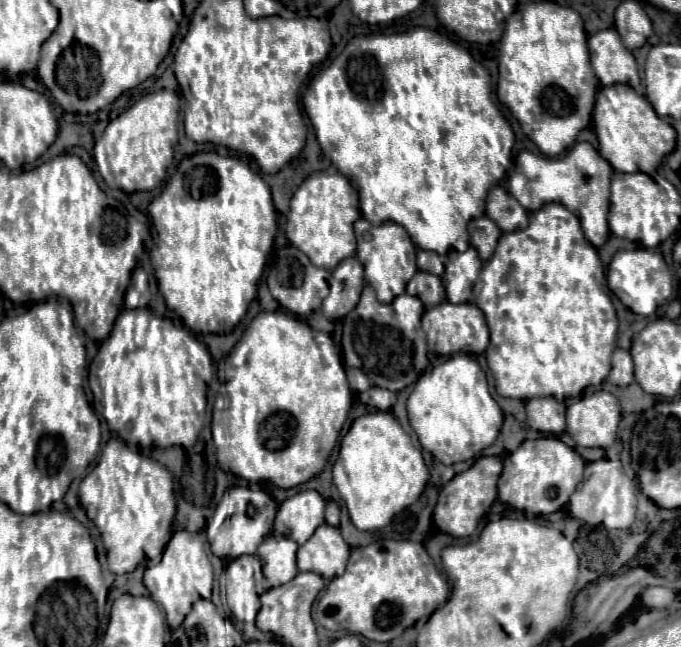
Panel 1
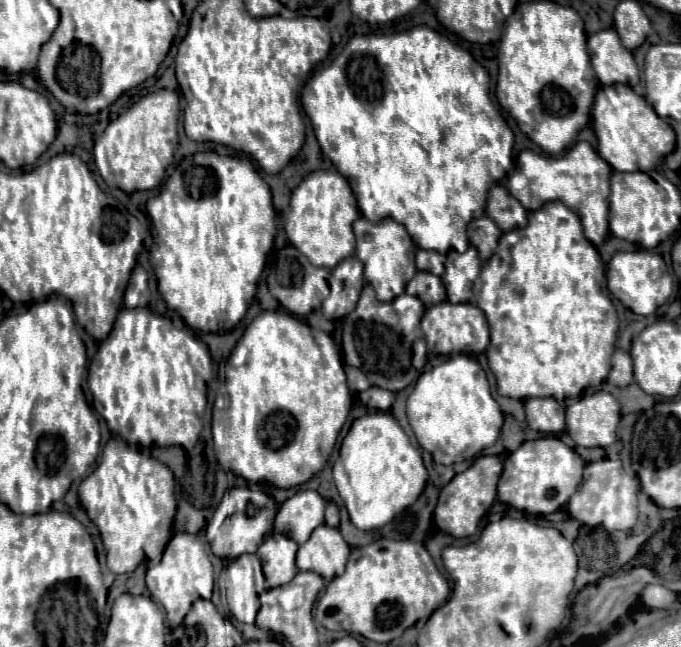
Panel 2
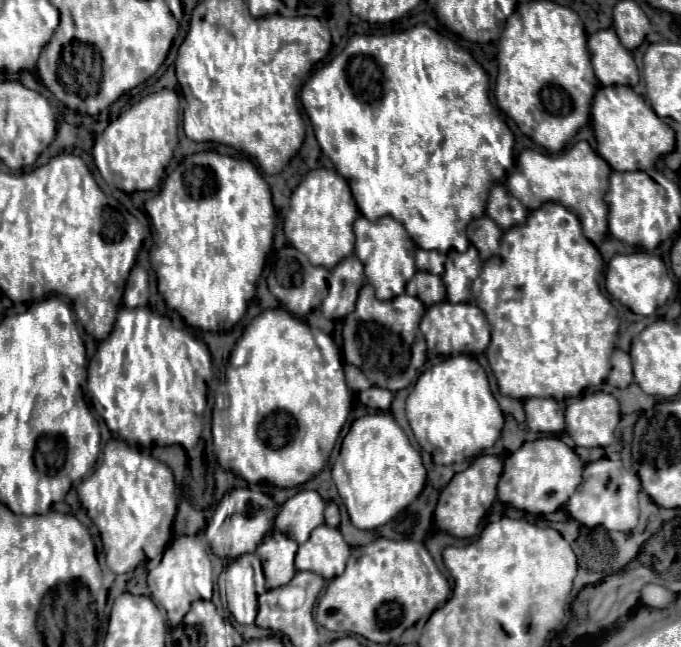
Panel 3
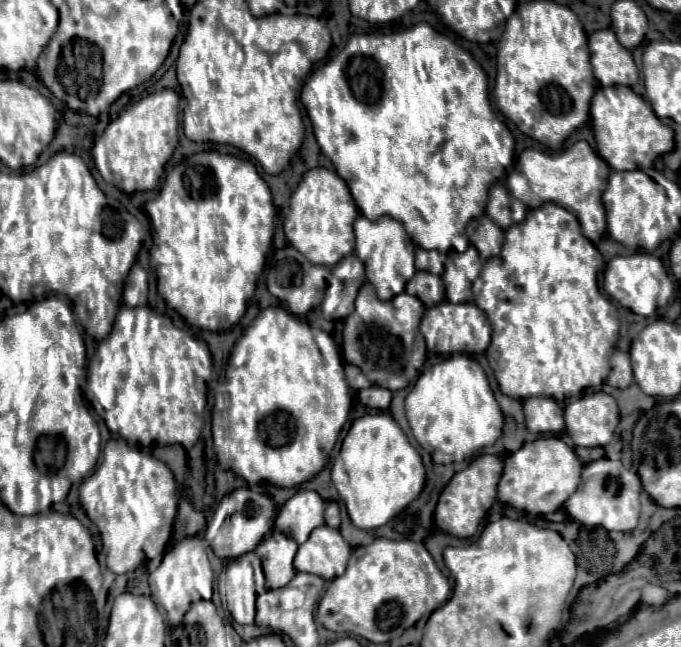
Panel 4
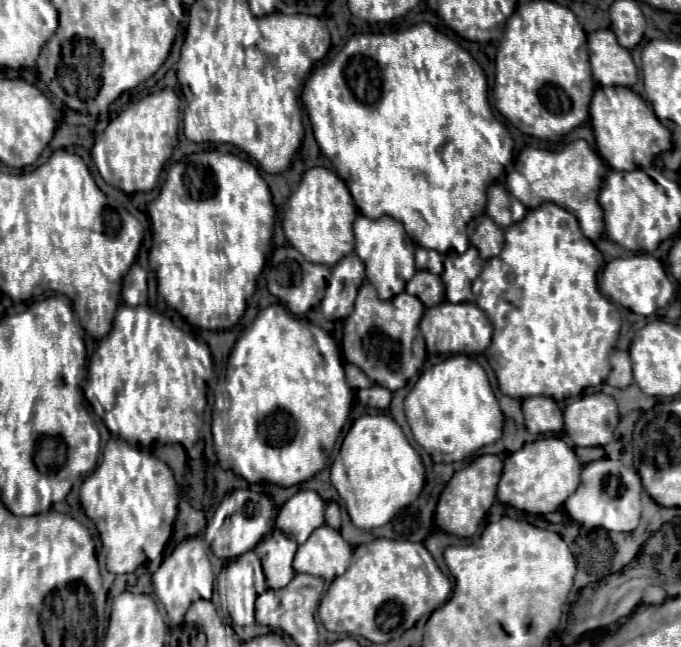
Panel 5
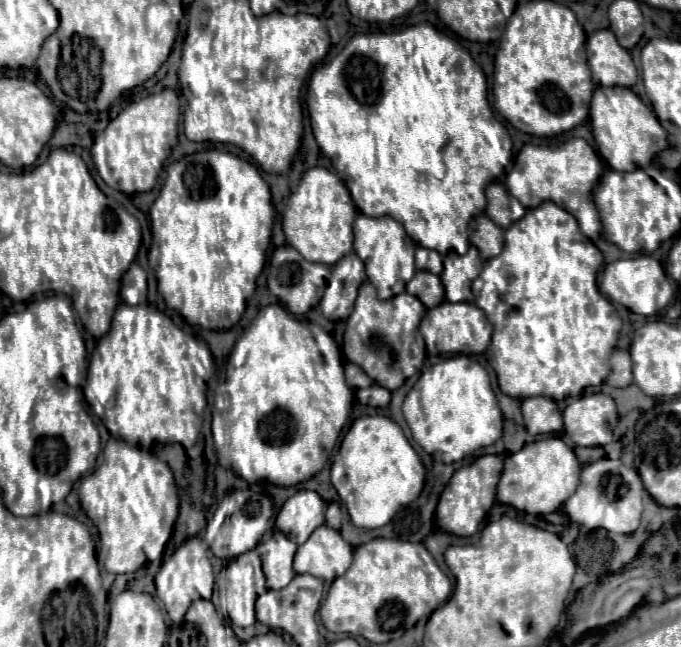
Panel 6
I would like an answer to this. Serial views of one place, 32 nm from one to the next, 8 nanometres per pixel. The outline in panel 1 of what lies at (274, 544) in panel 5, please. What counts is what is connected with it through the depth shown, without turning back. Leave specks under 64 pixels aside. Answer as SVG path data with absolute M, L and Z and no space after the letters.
M270 534L264 538L258 548L258 556L262 560L262 572L268 580L268 586L286 584L298 574L296 550L298 544L294 540L284 540L284 536Z

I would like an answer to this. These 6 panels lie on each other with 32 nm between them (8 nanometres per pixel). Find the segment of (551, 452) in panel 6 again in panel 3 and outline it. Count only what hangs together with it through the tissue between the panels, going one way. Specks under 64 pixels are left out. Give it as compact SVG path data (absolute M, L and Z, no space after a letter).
M538 438L524 442L504 460L504 472L498 482L498 500L530 514L552 514L560 510L582 482L584 462L560 438Z

